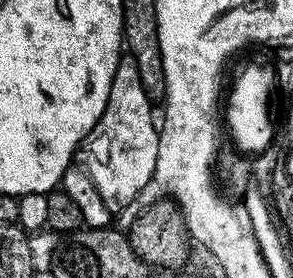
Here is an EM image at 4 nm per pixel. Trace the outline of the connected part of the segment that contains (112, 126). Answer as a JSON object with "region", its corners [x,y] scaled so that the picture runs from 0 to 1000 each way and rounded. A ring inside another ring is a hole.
{"region":[[[420,209],[396,237],[355,410],[273,522],[276,601],[328,655],[328,683],[341,683],[341,712],[355,712],[355,741],[382,770],[451,730],[526,633],[543,464],[512,388],[519,363],[491,324],[468,223]]]}

